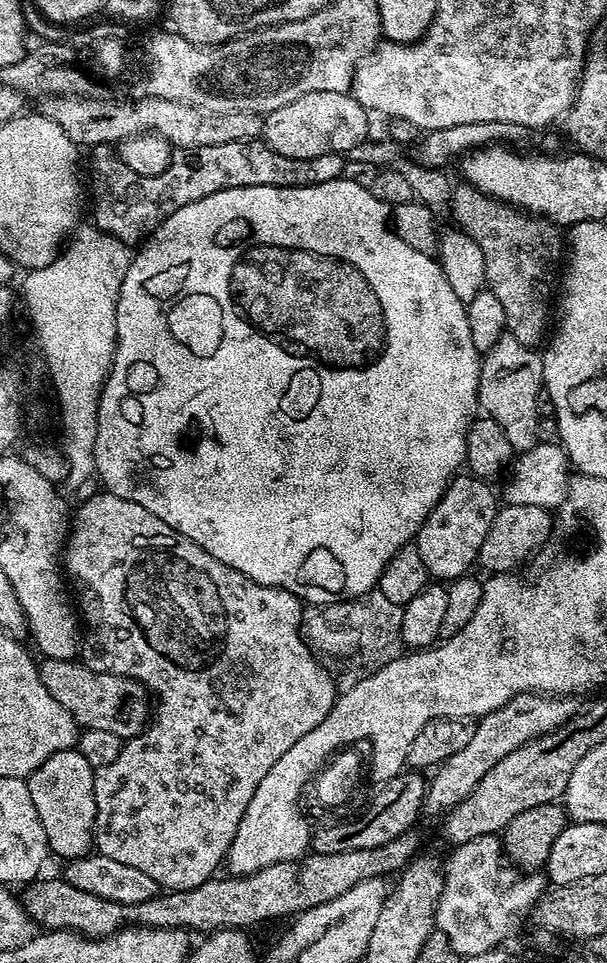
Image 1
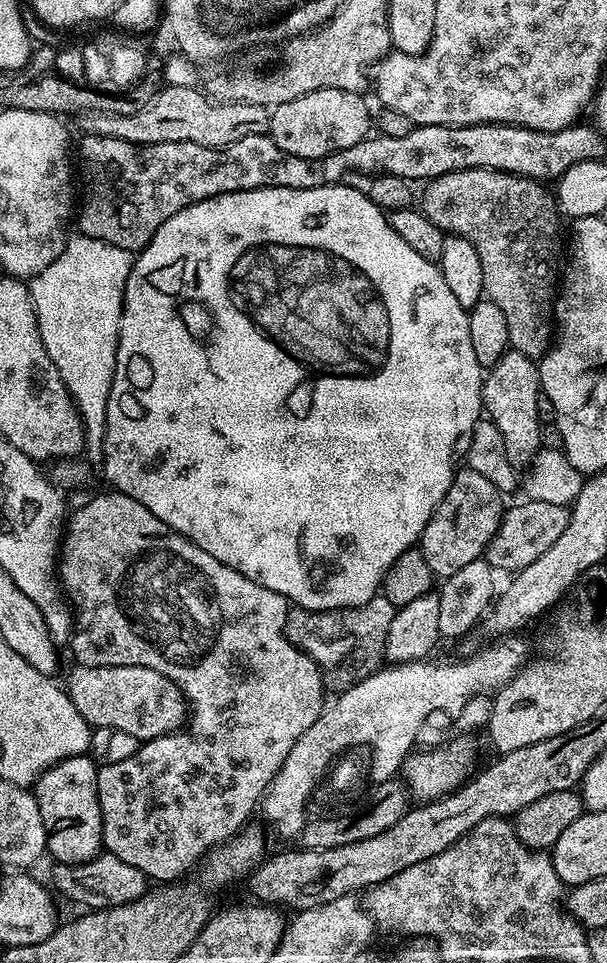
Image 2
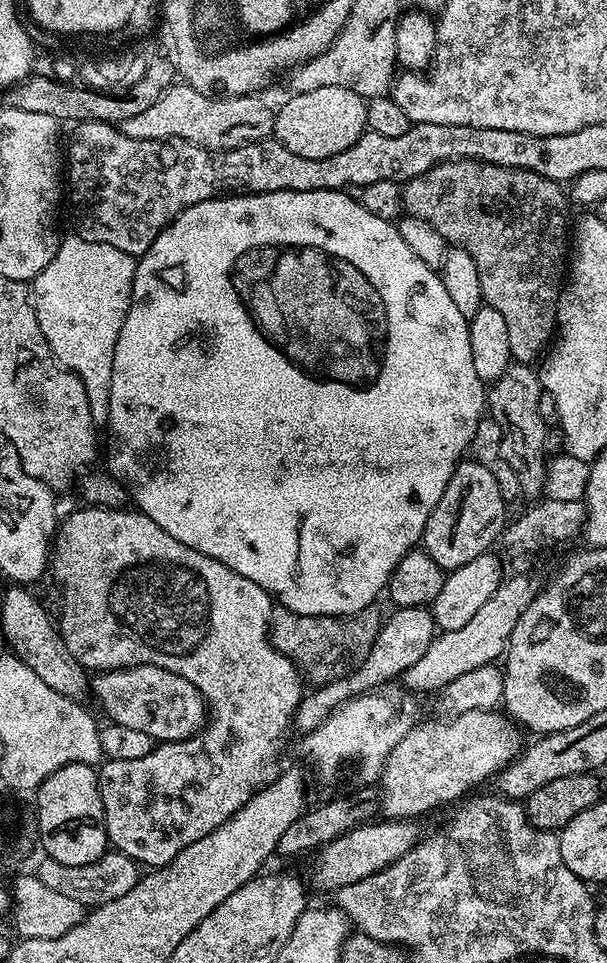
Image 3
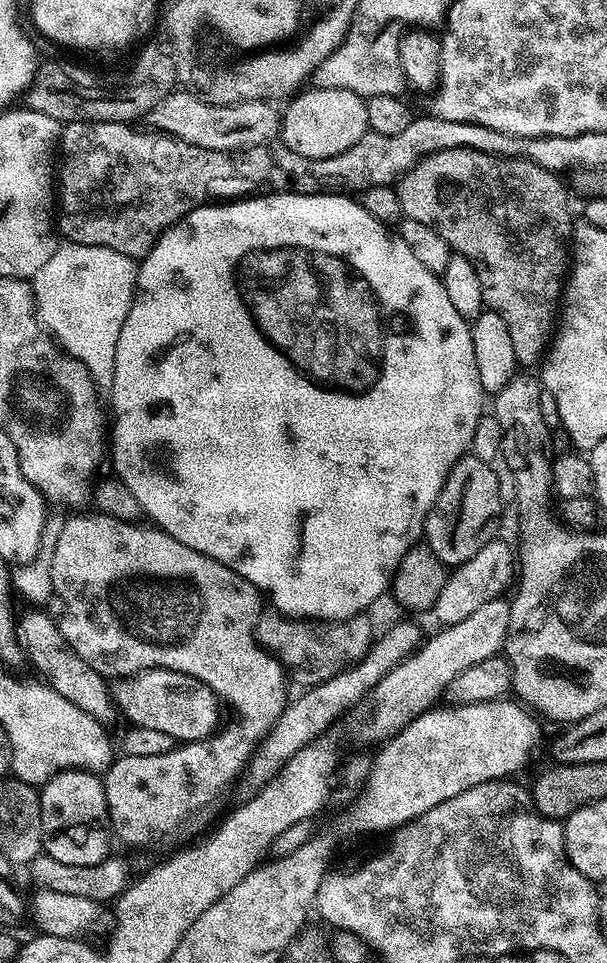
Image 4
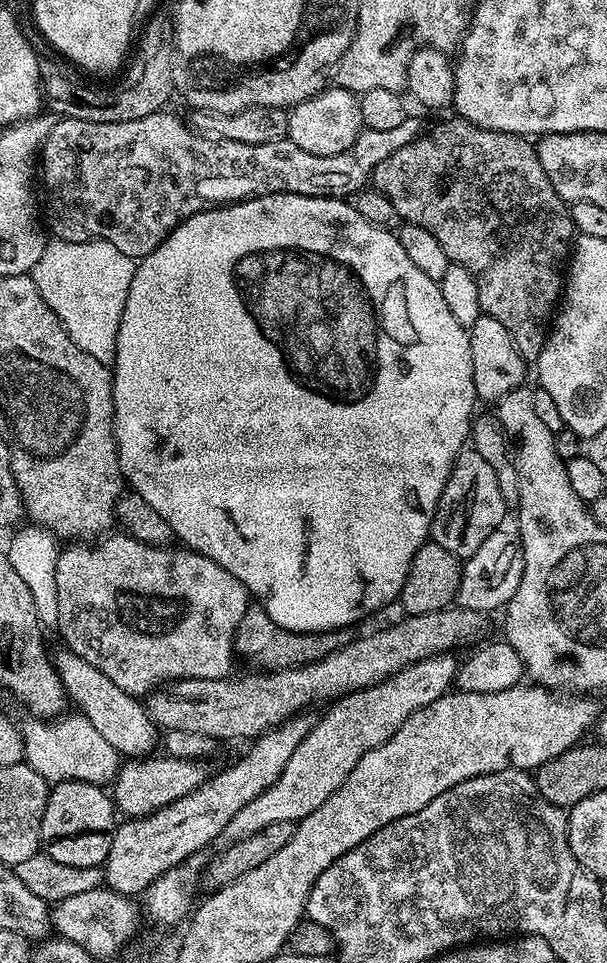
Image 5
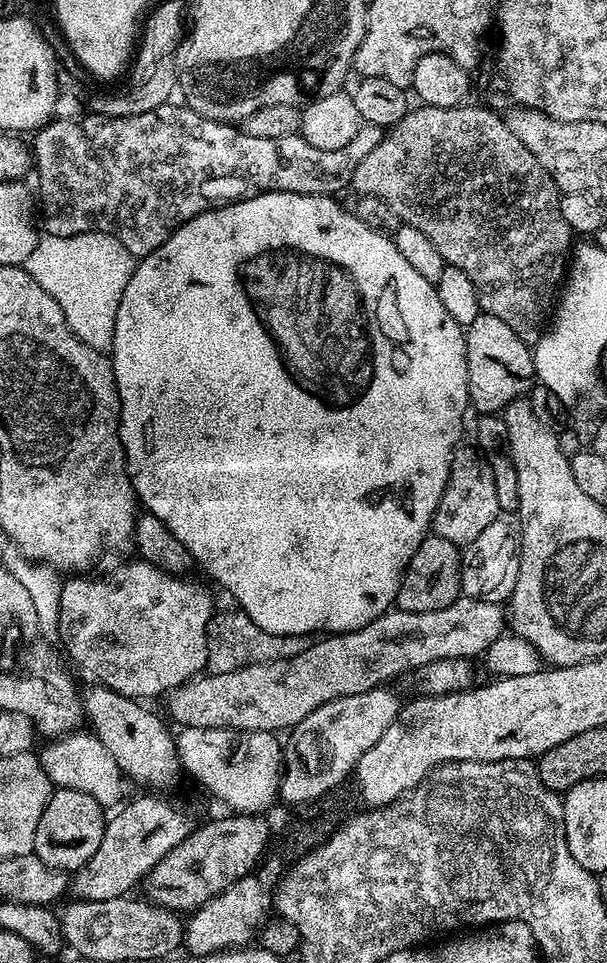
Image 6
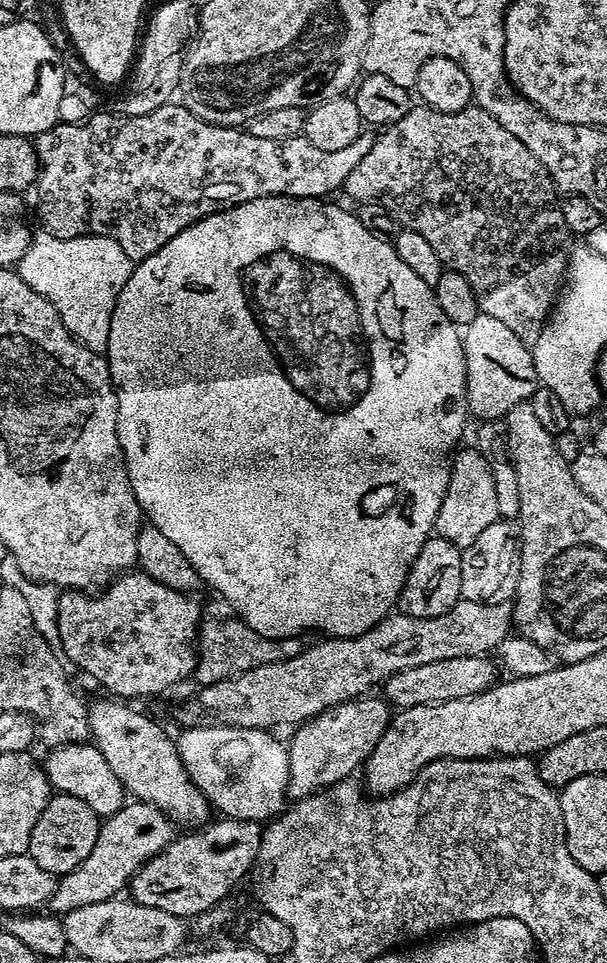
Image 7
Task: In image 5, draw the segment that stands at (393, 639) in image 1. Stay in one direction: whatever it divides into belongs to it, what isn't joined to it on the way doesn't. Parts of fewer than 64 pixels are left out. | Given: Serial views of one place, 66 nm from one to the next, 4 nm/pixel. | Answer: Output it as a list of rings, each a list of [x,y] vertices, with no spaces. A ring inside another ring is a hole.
[[[259,606],[249,607],[248,613],[242,618],[242,622],[236,631],[234,641],[234,652],[237,657],[245,656],[252,664],[261,664],[261,669],[275,670],[278,668],[298,668],[302,664],[313,664],[322,658],[326,658],[334,650],[338,650],[343,644],[348,644],[354,639],[353,633],[348,630],[337,630],[335,632],[291,632],[282,626],[278,626],[278,622],[274,622],[274,618],[270,618],[270,614],[266,614],[266,610]]]

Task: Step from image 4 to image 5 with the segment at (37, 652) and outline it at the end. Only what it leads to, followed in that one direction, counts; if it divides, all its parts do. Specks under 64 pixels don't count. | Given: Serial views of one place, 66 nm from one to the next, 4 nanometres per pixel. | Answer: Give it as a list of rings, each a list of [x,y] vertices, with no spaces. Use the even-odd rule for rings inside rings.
[[[60,646],[54,652],[54,663],[71,703],[80,707],[77,709],[92,723],[94,730],[98,730],[98,734],[102,734],[102,738],[106,738],[106,742],[110,742],[110,746],[114,746],[121,757],[144,758],[151,753],[148,751],[156,744],[158,726],[149,718],[145,705],[137,697],[114,686],[114,682],[110,682],[102,670],[94,670],[86,658],[78,658],[78,654],[66,646]]]

